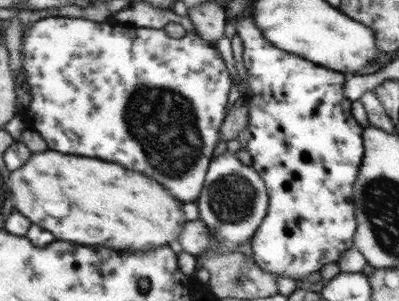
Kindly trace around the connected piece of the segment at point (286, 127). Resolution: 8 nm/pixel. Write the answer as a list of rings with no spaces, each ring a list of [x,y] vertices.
[[[251,18],[235,19],[236,35],[243,44],[243,67],[249,80],[249,125],[239,133],[240,149],[247,149],[266,187],[271,190],[271,215],[263,231],[253,235],[252,262],[282,277],[303,280],[351,248],[357,220],[352,187],[364,156],[363,127],[351,115],[351,101],[343,95],[345,74],[319,66],[302,56],[275,47]]]

